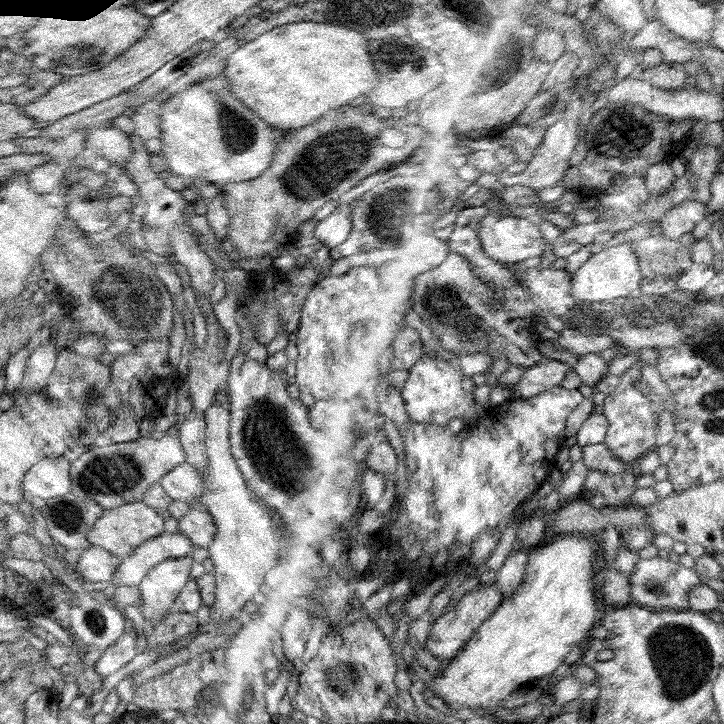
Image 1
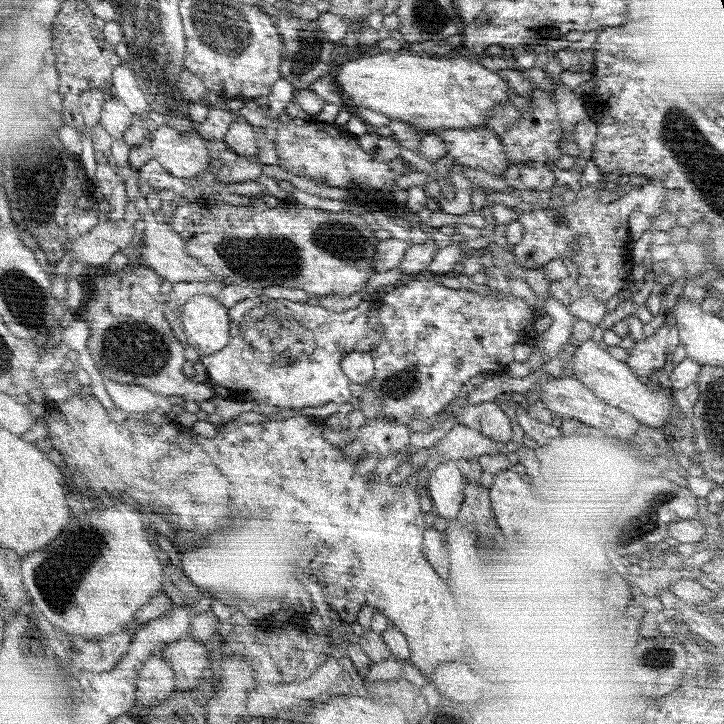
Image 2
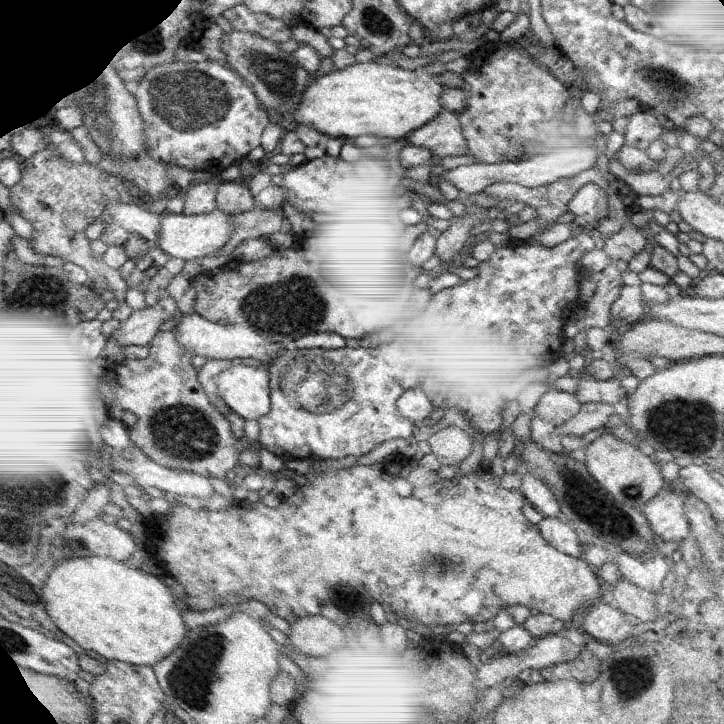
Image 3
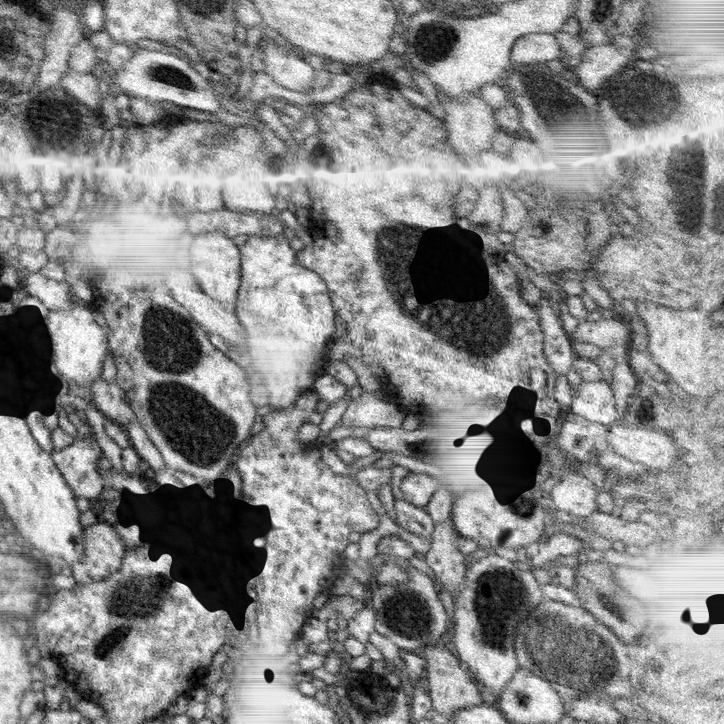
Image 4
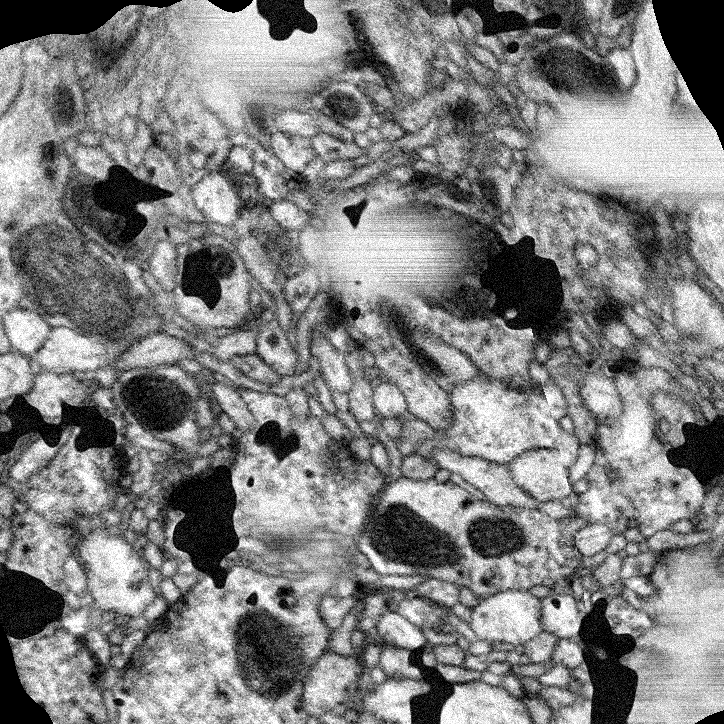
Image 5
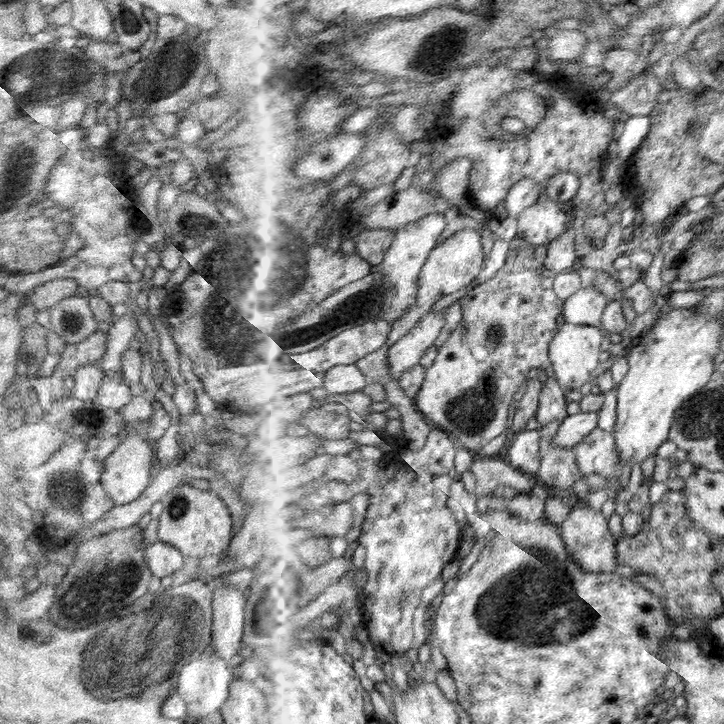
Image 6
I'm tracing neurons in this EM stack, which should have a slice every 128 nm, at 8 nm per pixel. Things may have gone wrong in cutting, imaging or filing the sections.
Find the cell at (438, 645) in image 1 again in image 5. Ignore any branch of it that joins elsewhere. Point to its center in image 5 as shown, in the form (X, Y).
(332, 682)

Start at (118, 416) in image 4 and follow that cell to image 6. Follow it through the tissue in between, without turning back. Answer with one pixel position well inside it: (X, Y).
(529, 404)

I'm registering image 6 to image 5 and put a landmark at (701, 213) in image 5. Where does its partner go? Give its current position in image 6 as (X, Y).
(310, 8)

